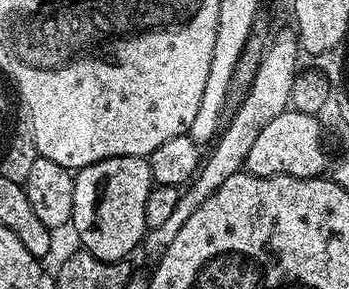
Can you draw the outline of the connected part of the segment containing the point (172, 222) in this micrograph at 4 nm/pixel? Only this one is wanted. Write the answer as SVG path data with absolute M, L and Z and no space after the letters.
M292 29L281 31L272 37L268 43L265 55L255 74L255 78L250 86L249 92L244 100L232 111L232 118L227 126L222 129L216 142L212 145L211 154L202 161L195 179L191 181L187 189L184 189L179 196L177 208L172 211L164 225L148 229L144 233L144 239L141 245L142 251L157 260L163 255L169 243L177 238L178 231L185 224L186 219L190 217L209 198L210 194L215 193L221 188L226 179L231 178L233 174L242 171L246 165L249 151L254 145L255 139L265 130L269 123L277 118L278 114L285 112L290 107L291 84L294 76L299 71L297 56L300 56L301 49L298 44L298 36Z

